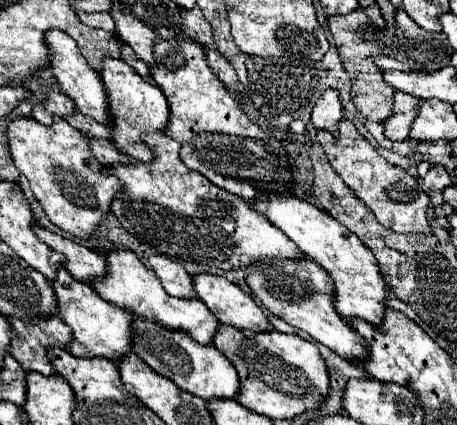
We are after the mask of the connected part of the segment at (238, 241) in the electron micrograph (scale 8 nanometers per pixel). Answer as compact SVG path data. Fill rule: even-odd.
M150 132L142 136L142 142L150 148L154 160L152 162L128 162L128 164L112 164L104 166L104 176L116 176L124 186L122 192L112 200L110 210L118 218L118 222L140 242L156 248L162 256L168 256L174 262L194 262L200 266L212 266L222 270L236 270L246 268L248 264L254 264L258 260L274 260L274 258L302 258L302 252L294 248L290 238L278 228L274 228L264 216L258 216L244 198L230 194L206 180L198 172L190 172L180 160L180 144L176 140L170 140L162 132Z

